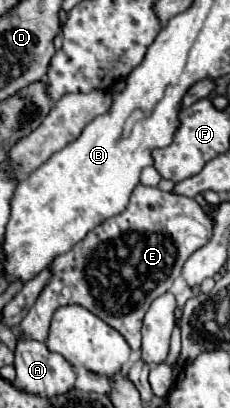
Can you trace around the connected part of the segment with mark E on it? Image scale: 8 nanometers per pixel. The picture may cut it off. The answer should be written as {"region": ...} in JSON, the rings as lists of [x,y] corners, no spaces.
{"region":[[[136,185],[132,195],[130,195],[128,207],[120,215],[110,217],[104,223],[100,223],[98,227],[94,227],[86,235],[86,239],[82,239],[82,243],[76,243],[68,253],[58,255],[50,263],[52,277],[46,283],[46,287],[42,289],[42,293],[38,295],[34,307],[22,319],[20,337],[36,339],[36,341],[46,341],[48,339],[50,319],[52,319],[54,311],[60,307],[60,291],[68,283],[72,283],[76,287],[76,291],[72,295],[72,303],[78,303],[78,305],[86,307],[88,311],[98,315],[102,321],[106,321],[110,327],[120,331],[122,337],[132,347],[132,351],[136,355],[140,355],[140,329],[142,329],[142,319],[144,319],[144,313],[146,313],[146,307],[150,307],[150,303],[158,295],[166,293],[172,287],[172,281],[180,275],[184,261],[196,249],[204,247],[210,241],[212,225],[214,223],[210,223],[210,219],[206,219],[206,211],[202,211],[202,207],[194,199],[174,195],[174,193],[164,193],[158,187]]]}

